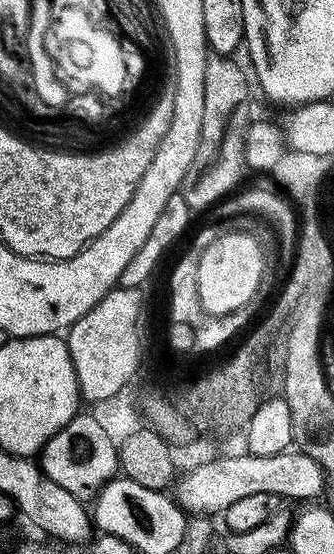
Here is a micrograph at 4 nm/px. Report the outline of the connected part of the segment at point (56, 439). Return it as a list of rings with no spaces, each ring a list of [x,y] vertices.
[[[79,412],[74,415],[56,436],[52,436],[41,448],[40,465],[42,471],[48,476],[48,480],[53,480],[60,484],[72,496],[83,500],[93,500],[98,497],[102,487],[119,473],[118,460],[119,447],[107,435],[99,425],[93,420],[90,412]]]

